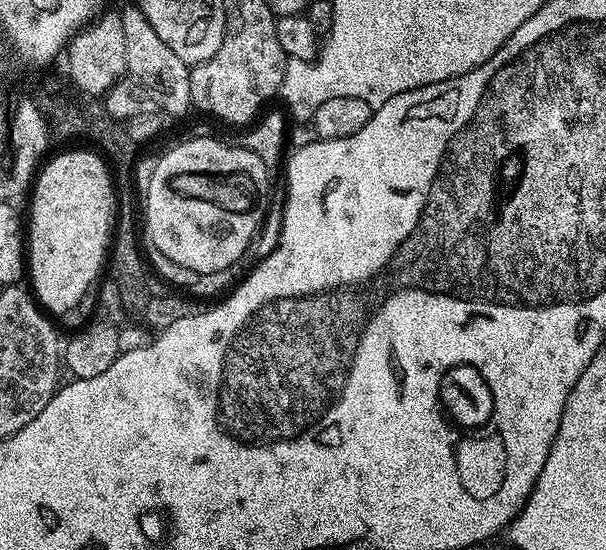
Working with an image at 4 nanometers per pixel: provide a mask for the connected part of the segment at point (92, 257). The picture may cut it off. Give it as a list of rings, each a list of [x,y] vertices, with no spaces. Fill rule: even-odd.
[[[64,152],[49,159],[39,169],[30,192],[32,217],[26,220],[26,272],[30,280],[32,276],[30,288],[35,299],[49,313],[63,314],[82,299],[82,294],[93,291],[92,283],[100,267],[105,267],[114,239],[114,176],[105,157],[92,152]]]

